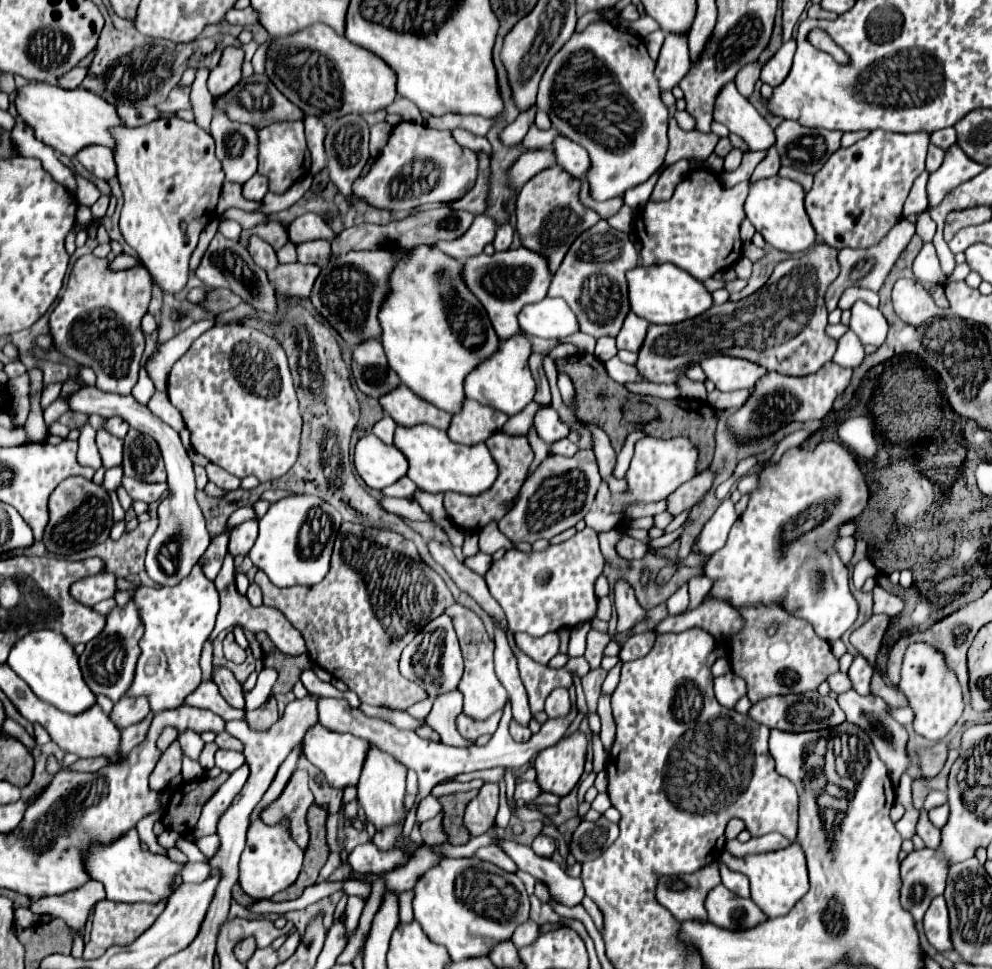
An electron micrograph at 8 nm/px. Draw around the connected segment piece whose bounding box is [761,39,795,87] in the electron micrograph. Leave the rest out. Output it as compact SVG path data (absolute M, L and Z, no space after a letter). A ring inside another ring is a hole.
M791 39L787 43L783 43L783 47L775 53L775 57L763 67L761 81L771 87L779 87L785 81L785 77L789 75L793 55L795 55L795 41Z

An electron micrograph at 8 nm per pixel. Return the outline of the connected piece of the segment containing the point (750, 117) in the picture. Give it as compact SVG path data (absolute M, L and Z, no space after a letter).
M733 81L725 83L715 97L713 119L727 125L731 133L745 139L751 151L769 149L775 143L775 133L769 123L759 115L749 99L745 99Z

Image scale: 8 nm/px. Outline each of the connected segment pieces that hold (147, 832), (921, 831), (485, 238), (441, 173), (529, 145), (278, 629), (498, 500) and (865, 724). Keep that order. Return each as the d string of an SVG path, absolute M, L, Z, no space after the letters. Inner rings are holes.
M153 811L153 813L145 815L145 817L137 823L137 831L139 831L141 841L145 841L145 843L149 845L149 851L151 851L151 853L167 855L167 851L157 843L157 837L153 835L153 823L155 823L157 819L161 819L161 815L163 815L163 811Z
M921 809L921 813L919 813L917 835L919 835L919 837L925 841L925 845L929 845L929 847L937 847L939 841L941 841L941 831L929 821L925 809Z
M479 215L479 217L475 217L471 229L463 237L459 237L457 241L439 241L435 245L451 257L469 259L469 257L475 257L475 255L483 253L483 247L489 245L495 239L497 227L499 225L493 217Z
M401 121L393 127L387 145L383 147L381 155L375 159L367 177L355 181L353 191L355 191L355 197L363 197L373 207L387 209L387 211L413 211L415 207L425 205L425 203L447 203L447 201L455 201L463 197L467 191L473 189L475 179L477 179L477 169L479 169L477 155L471 149L461 147L453 139L451 131L447 129L439 131L427 125Z
M534 123L531 125L523 141L527 149L543 149L550 147L557 135L561 135L561 133L556 129L550 128L547 131L542 131Z
M227 553L227 555L225 555L225 561L223 561L223 567L221 567L219 575L217 575L215 581L213 581L215 587L217 587L217 591L219 591L221 607L219 607L219 613L217 613L215 629L213 629L211 635L209 635L209 641L213 641L223 629L243 627L243 629L247 629L247 631L265 631L265 633L271 637L271 641L275 643L275 647L277 647L279 651L283 651L283 653L289 653L289 655L301 655L301 653L305 653L307 647L305 647L303 635L285 619L285 615L281 615L281 611L275 609L275 607L265 607L265 605L253 607L253 605L247 601L245 595L239 595L239 593L237 593L233 577L235 577L234 559L231 553Z
M497 431L485 441L485 445L489 447L489 451L493 455L497 455L497 461L499 461L499 477L497 477L497 481L487 491L483 491L479 495L461 495L461 493L447 491L445 499L443 499L443 507L445 507L447 515L449 515L449 519L461 531L475 533L475 531L481 531L487 523L499 521L509 511L509 503L515 501L515 497L517 497L525 477L527 477L529 465L533 463L533 449L531 449L527 437L507 435L503 431Z
M849 689L847 693L837 695L837 703L845 711L847 721L857 723L859 727L863 727L873 737L873 743L877 745L879 757L885 761L885 765L889 769L889 775L891 775L891 781L897 785L899 779L901 779L901 773L905 773L907 771L907 765L909 765L909 759L907 759L907 753L905 753L907 733L905 733L903 725L899 725L897 721L893 721L887 715L887 711L885 711L885 705L887 703L881 697L877 697L877 695L859 695L853 689Z

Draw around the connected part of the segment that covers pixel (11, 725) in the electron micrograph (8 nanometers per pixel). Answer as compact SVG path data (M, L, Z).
M7 717L5 721L3 721L3 731L7 733L7 735L11 735L11 737L17 737L27 749L33 749L35 747L35 741L33 741L33 737L17 723L17 721L13 721L11 717Z

